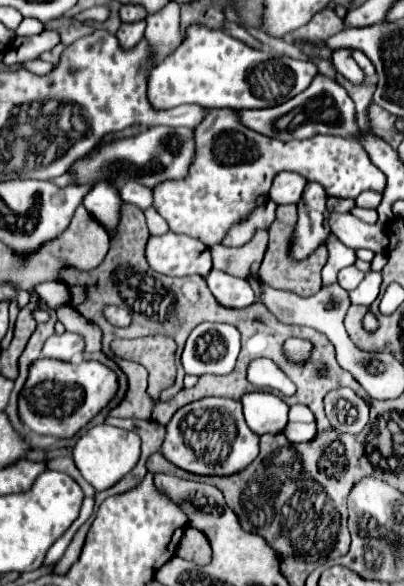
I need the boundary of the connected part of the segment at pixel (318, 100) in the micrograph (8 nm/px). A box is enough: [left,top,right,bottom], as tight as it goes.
[236,75,364,141]

